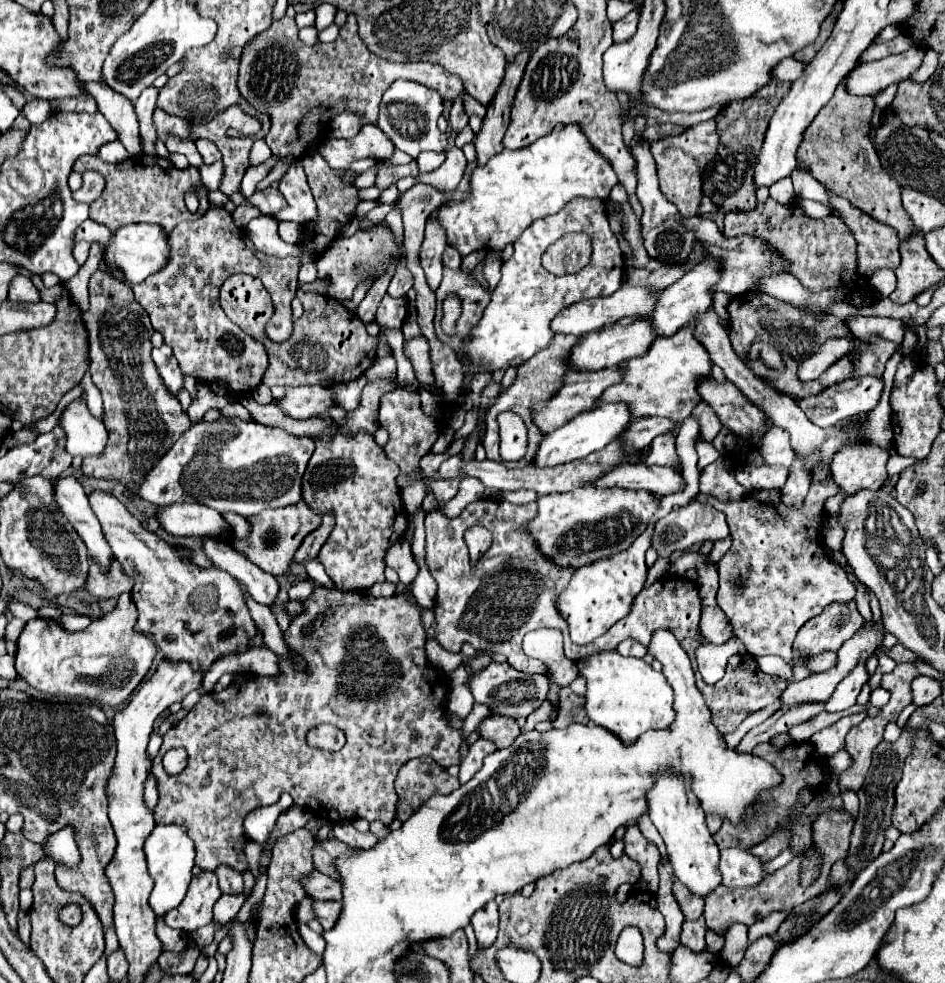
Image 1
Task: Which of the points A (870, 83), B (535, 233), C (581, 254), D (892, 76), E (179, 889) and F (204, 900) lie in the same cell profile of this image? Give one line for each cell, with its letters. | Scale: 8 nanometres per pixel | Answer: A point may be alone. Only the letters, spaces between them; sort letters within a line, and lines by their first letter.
A D
B
C
E
F

